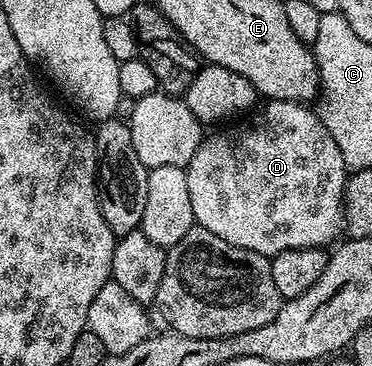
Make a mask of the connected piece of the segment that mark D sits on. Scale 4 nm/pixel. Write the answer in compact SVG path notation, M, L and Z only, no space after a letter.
M267 101L264 109L252 112L244 125L232 124L232 129L223 129L212 137L204 136L193 155L192 161L186 166L189 179L189 200L193 203L193 215L196 226L205 231L213 231L217 239L225 239L225 243L233 243L233 247L241 247L245 251L260 253L268 259L278 255L281 251L293 251L294 249L321 249L338 242L341 237L343 223L343 192L347 186L349 170L345 159L341 159L341 147L333 143L333 135L321 123L318 112L314 108L297 101Z

